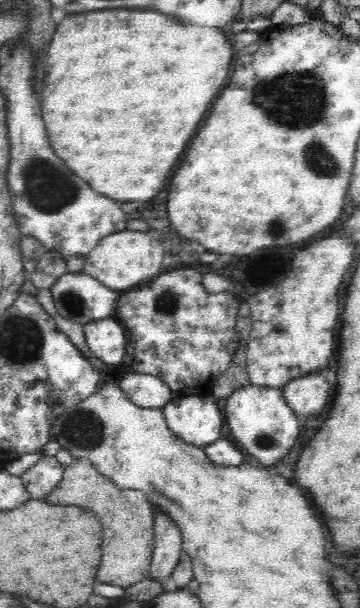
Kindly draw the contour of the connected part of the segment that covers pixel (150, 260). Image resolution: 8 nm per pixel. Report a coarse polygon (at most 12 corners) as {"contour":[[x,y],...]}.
{"contour":[[116,232],[85,254],[81,273],[113,291],[148,282],[162,244]]}

